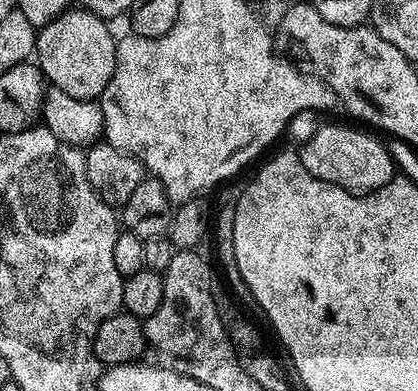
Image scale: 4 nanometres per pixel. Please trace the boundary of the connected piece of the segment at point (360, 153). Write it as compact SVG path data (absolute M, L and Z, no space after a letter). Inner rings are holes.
M324 123L323 146L333 146L335 156L325 156L325 150L321 152L323 156L299 156L297 161L301 162L307 176L311 180L319 180L319 184L327 184L327 188L346 188L347 191L357 194L358 192L369 192L369 190L384 190L393 180L393 176L399 173L400 169L395 164L395 160L374 140L371 136L366 136L363 132L350 132L347 128L338 128L335 124ZM348 148L351 156L343 157L343 152Z

